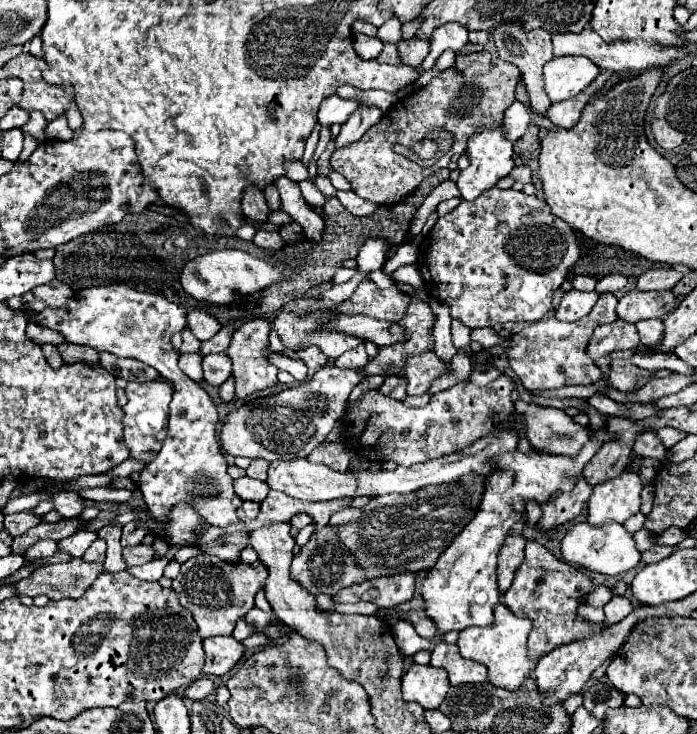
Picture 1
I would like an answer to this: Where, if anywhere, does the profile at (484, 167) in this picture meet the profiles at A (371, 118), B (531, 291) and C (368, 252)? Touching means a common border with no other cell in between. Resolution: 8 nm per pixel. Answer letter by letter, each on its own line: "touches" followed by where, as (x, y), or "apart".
A: apart
B: touches (478, 195)
C: apart

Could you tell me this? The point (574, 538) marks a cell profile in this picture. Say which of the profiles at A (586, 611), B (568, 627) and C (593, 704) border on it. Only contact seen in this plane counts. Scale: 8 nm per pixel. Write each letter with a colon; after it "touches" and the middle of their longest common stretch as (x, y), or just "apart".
A: apart
B: touches (571, 564)
C: apart

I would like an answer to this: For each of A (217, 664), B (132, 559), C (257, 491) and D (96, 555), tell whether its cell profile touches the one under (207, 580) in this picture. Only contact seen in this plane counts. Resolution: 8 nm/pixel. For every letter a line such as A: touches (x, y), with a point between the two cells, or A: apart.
A: touches (217, 635)
B: apart
C: apart
D: apart

